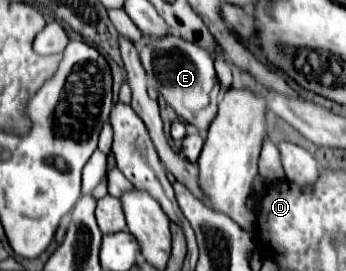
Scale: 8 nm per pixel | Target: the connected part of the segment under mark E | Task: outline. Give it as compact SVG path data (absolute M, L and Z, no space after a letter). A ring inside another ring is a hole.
M173 33L163 37L143 35L139 55L141 65L147 71L147 81L165 97L165 101L175 109L175 113L185 119L185 123L205 135L213 117L217 115L219 101L219 79L215 75L211 55L201 47L195 47L195 43L187 43Z

